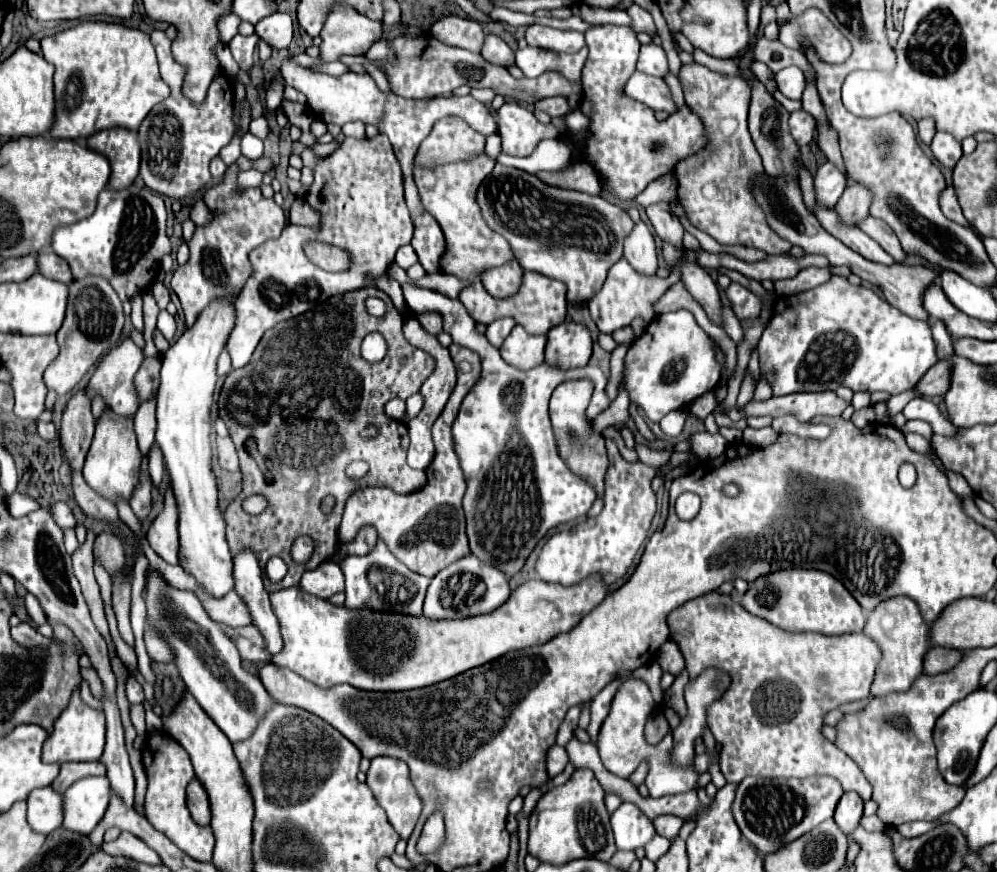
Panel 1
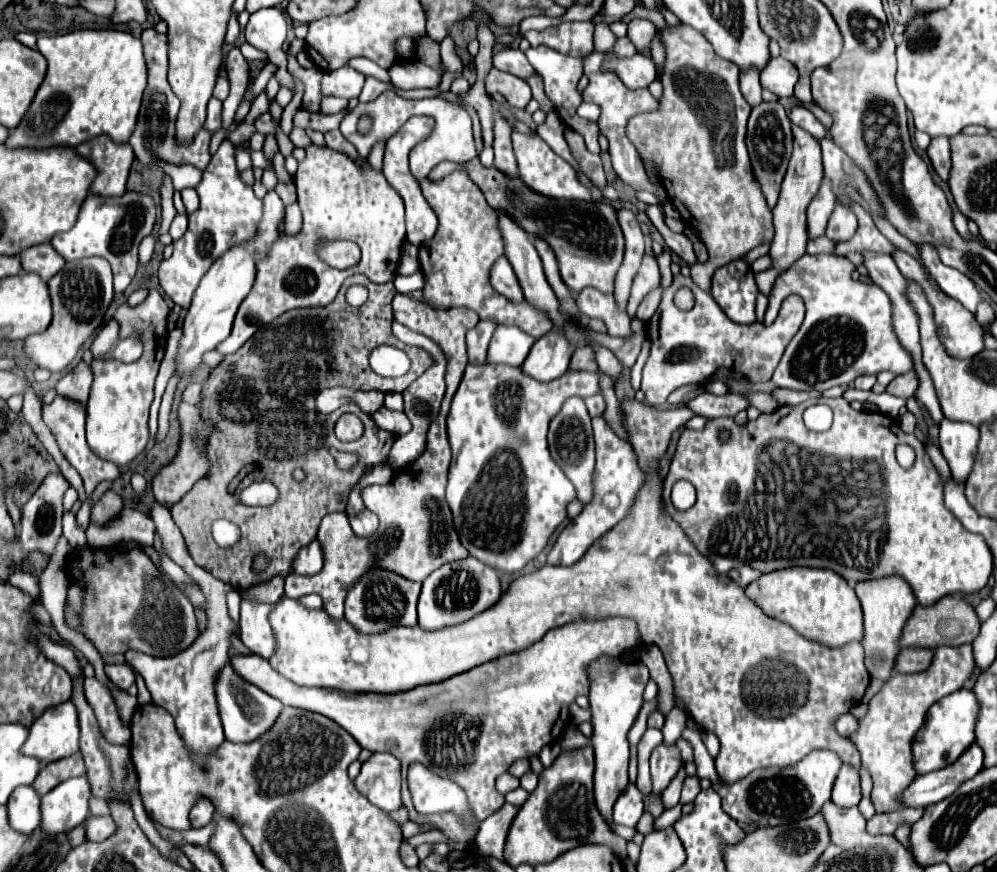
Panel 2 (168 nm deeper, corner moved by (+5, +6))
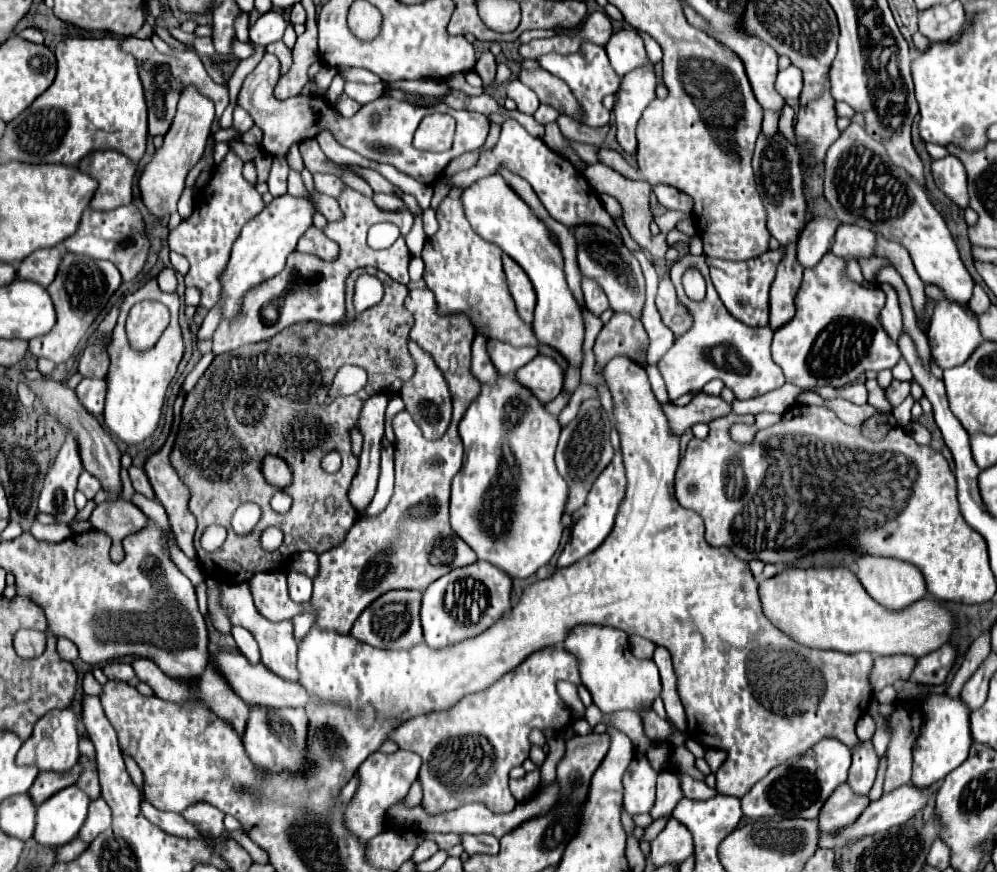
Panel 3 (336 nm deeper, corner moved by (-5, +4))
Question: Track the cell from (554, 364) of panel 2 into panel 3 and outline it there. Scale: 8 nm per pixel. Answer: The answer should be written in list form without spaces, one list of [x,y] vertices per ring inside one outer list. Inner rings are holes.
[[[537,356],[515,372],[517,382],[527,386],[543,404],[551,402],[563,390],[563,368],[549,356]]]

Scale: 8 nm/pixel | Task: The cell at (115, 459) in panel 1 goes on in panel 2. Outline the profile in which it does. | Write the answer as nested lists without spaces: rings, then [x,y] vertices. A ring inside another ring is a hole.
[[[149,290],[149,296],[137,306],[129,306],[127,302],[123,302],[113,314],[113,318],[119,322],[119,336],[127,338],[137,330],[145,346],[143,356],[131,364],[97,358],[93,358],[91,362],[95,380],[87,402],[87,442],[97,456],[115,462],[117,466],[129,464],[137,454],[143,452],[145,444],[149,442],[147,420],[149,420],[149,406],[153,402],[155,376],[159,372],[159,364],[165,352],[167,314],[169,308],[157,290]]]

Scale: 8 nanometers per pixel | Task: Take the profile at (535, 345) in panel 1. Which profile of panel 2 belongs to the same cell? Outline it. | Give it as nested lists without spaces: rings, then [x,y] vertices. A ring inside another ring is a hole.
[[[497,326],[487,350],[487,360],[491,364],[521,366],[527,358],[535,338],[513,326]]]

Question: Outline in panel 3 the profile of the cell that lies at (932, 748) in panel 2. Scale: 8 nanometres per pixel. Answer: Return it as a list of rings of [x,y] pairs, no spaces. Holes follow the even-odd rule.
[[[931,694],[925,702],[923,702],[923,730],[915,742],[913,748],[913,784],[915,786],[931,786],[939,780],[943,780],[951,770],[955,770],[957,766],[961,766],[967,756],[969,756],[969,748],[973,744],[971,740],[971,728],[969,728],[969,706],[957,696],[951,698],[949,694]]]

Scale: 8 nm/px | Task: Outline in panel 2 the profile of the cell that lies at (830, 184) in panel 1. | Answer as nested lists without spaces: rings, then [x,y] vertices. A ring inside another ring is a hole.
[[[823,180],[817,196],[811,200],[811,204],[807,208],[807,236],[809,236],[809,240],[815,240],[825,234],[825,226],[833,212],[833,206],[835,206],[835,194],[831,192],[829,180]]]

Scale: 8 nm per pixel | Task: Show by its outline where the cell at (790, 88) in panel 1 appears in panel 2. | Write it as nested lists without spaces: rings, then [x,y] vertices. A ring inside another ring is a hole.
[[[771,58],[771,62],[765,66],[765,70],[761,72],[761,86],[771,90],[773,94],[777,94],[779,98],[787,98],[793,96],[793,88],[799,80],[797,68],[793,64],[789,64],[787,60],[779,58]]]

